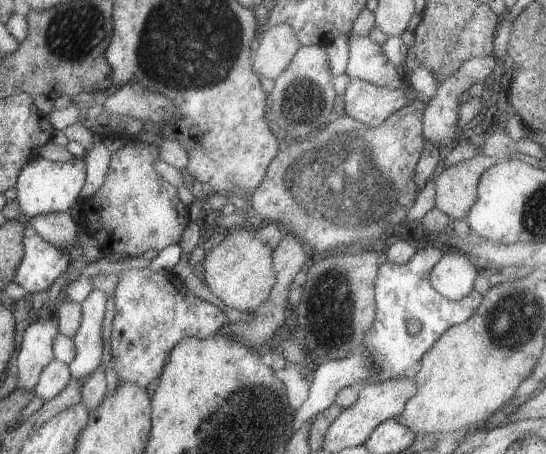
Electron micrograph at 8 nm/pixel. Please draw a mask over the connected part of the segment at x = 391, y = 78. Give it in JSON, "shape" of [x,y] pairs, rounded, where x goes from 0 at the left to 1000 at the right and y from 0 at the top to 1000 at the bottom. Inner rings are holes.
{"shape":[[[639,77],[636,99],[637,132],[634,134],[628,159],[636,161],[639,172],[676,178],[676,183],[683,183],[687,192],[712,192],[712,196],[731,194],[740,187],[734,154],[729,154],[720,139],[712,139],[712,134],[705,130],[705,121],[698,117],[696,99],[676,86],[674,77]]]}

